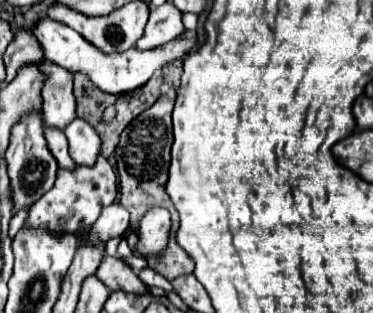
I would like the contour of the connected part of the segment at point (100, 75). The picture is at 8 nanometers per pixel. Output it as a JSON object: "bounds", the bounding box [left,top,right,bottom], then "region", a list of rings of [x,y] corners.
{"bounds":[33,17,195,95],"region":[[[41,17],[35,21],[33,35],[43,49],[43,59],[57,63],[71,73],[85,73],[101,91],[113,93],[113,95],[129,93],[129,91],[141,87],[155,73],[159,73],[163,65],[167,65],[169,61],[185,57],[195,47],[195,39],[191,39],[191,41],[175,39],[175,41],[169,41],[167,47],[159,47],[155,51],[129,49],[121,55],[101,55],[101,51],[97,51],[91,43],[85,43],[85,39],[81,39],[81,35],[77,35],[77,31],[73,31],[71,27],[65,27],[63,23],[57,23],[49,17]]]}

